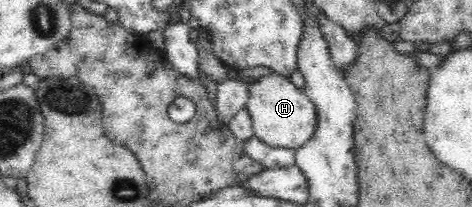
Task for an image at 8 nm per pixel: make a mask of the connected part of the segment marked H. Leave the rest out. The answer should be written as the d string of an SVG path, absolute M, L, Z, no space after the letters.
M271 74L248 84L250 97L245 108L251 117L254 136L272 148L287 148L299 151L315 134L317 111L306 93L297 89L289 77Z

